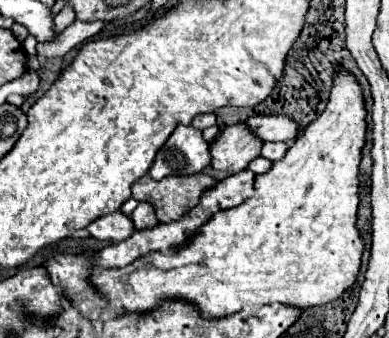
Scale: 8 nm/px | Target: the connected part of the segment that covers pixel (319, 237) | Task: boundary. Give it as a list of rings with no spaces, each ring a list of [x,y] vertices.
[[[340,72],[334,80],[334,88],[330,94],[330,102],[326,106],[326,110],[322,112],[322,116],[318,116],[298,138],[296,142],[288,148],[286,156],[278,162],[272,164],[272,168],[264,174],[258,174],[254,178],[254,196],[246,202],[242,202],[240,206],[234,206],[230,210],[220,210],[216,212],[208,222],[204,222],[196,234],[192,234],[184,246],[176,248],[170,254],[162,254],[162,252],[150,252],[138,260],[134,260],[132,264],[124,266],[124,268],[104,268],[104,266],[92,266],[92,274],[88,278],[88,284],[104,298],[116,300],[120,302],[120,306],[126,310],[126,314],[150,314],[154,310],[158,310],[158,306],[166,300],[184,300],[188,304],[192,304],[202,318],[206,320],[218,320],[218,318],[226,318],[232,312],[240,312],[244,310],[244,306],[264,306],[264,304],[286,304],[286,306],[298,306],[298,308],[308,308],[308,306],[318,306],[318,304],[328,304],[332,300],[336,300],[338,296],[342,296],[342,292],[346,288],[350,288],[358,276],[360,270],[360,258],[364,252],[364,242],[356,230],[356,210],[358,210],[358,164],[360,164],[360,156],[362,156],[362,146],[364,146],[364,134],[366,134],[366,122],[364,122],[366,110],[364,110],[364,98],[362,98],[362,90],[356,84],[354,76],[348,72]]]

